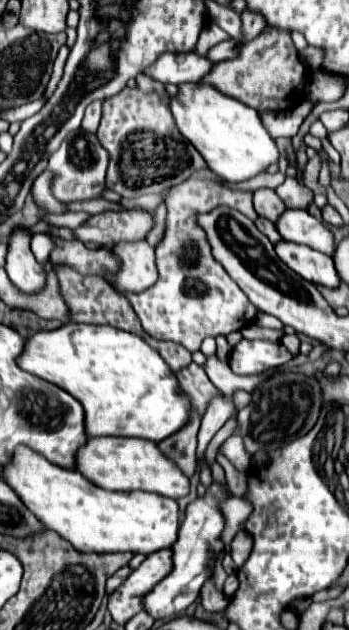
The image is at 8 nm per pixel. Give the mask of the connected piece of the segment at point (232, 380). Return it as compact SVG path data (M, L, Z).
M207 357L207 365L205 365L205 373L207 377L213 381L213 385L225 393L225 395L233 395L233 391L237 389L245 389L251 393L251 389L255 389L263 377L267 377L273 371L267 371L263 375L249 375L249 377L241 377L235 375L227 363L219 361L217 357Z

